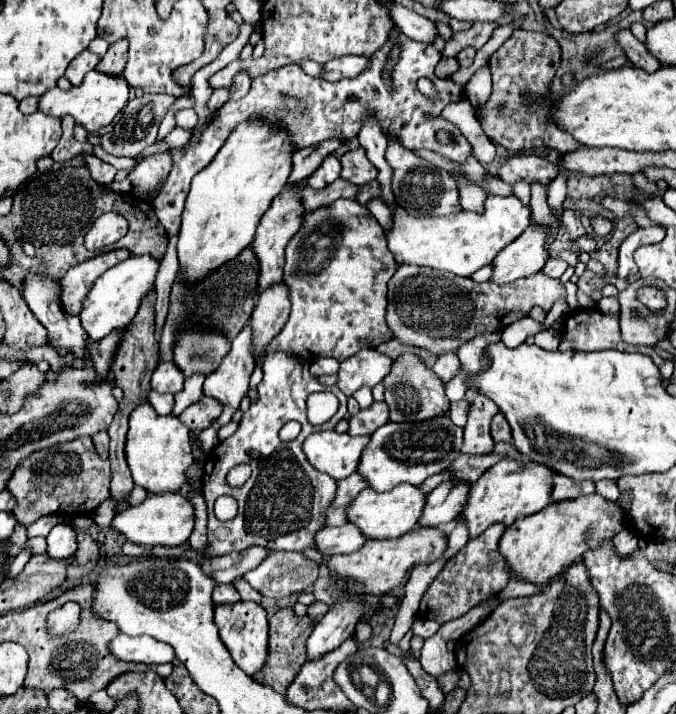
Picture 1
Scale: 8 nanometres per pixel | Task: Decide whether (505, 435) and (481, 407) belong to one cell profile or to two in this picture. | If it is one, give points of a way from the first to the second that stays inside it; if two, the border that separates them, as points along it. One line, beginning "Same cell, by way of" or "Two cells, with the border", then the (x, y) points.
Two cells, with the border (496, 442), (491, 437), (490, 424), (493, 420), (493, 417), (498, 412), (500, 412)

